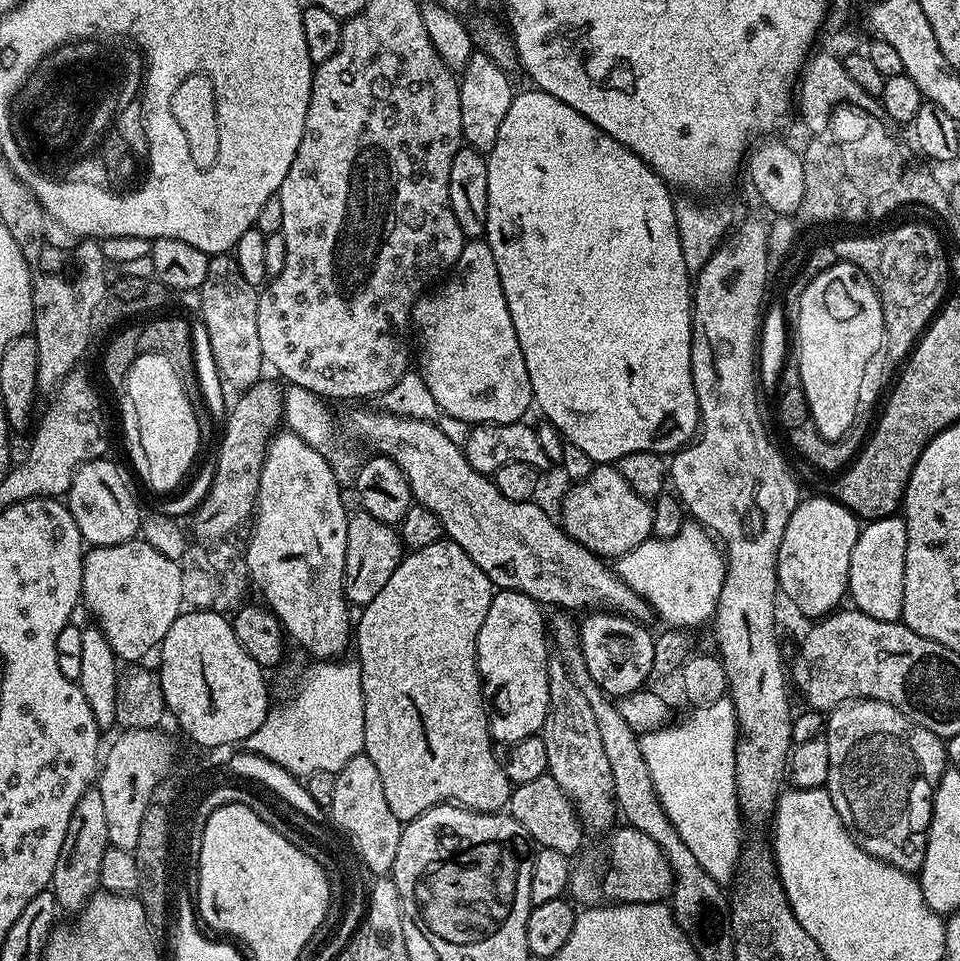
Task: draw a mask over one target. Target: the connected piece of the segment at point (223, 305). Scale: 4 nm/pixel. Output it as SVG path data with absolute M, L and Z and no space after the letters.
M216 254L208 261L206 282L198 290L200 296L200 316L204 319L204 328L208 331L208 348L212 351L212 360L220 371L220 376L236 390L249 388L262 378L260 371L266 365L262 346L258 343L258 295L257 285L242 278L238 270L235 255Z

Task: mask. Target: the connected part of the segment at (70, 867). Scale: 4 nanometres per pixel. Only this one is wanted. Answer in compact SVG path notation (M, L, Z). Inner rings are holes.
M99 787L86 789L74 812L70 814L70 824L66 826L66 838L62 842L62 850L58 854L58 866L54 866L54 874L50 890L56 896L57 905L71 914L79 913L87 904L92 893L100 888L99 870L102 856L110 847L106 830L106 809L102 803Z

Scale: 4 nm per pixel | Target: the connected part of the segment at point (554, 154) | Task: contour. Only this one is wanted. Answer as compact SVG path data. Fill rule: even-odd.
M539 90L531 91L517 91L513 95L510 110L506 110L506 118L502 118L502 127L498 130L498 142L494 142L491 152L486 156L488 162L488 231L486 239L490 250L494 250L494 262L498 266L498 278L502 278L502 290L506 294L506 306L510 310L510 318L514 322L514 334L518 334L518 346L522 346L522 358L526 358L526 370L530 374L530 386L535 407L537 409L540 407L542 414L540 416L556 427L567 443L578 446L578 450L582 450L582 454L586 454L586 458L590 458L593 465L615 465L622 458L626 458L626 454L638 454L639 452L675 454L697 435L700 426L700 407L698 398L694 394L694 378L692 377L692 293L694 284L686 270L686 258L682 258L682 242L678 238L673 189L664 183L663 178L649 164L642 162L642 158L638 158L638 154L634 154L626 146L622 146L622 142L610 138L610 134L606 134L601 128L594 126L594 122L590 122L582 114L578 114L578 110L566 106L566 102L562 102L550 94Z

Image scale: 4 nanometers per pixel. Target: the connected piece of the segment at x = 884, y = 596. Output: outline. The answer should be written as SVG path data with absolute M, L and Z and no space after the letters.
M903 515L887 516L867 521L858 534L858 542L854 542L854 554L850 554L850 574L848 575L847 595L852 596L851 603L857 612L870 614L870 618L878 618L882 622L899 621L902 617L902 594L906 578L906 522Z

